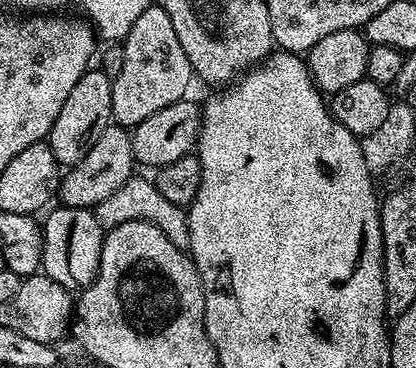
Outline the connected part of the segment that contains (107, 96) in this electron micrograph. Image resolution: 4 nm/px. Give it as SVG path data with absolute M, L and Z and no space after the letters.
M99 67L88 68L87 73L77 79L73 92L69 99L65 99L61 112L45 138L60 166L70 167L81 163L81 159L85 159L85 155L94 147L108 125L112 124L111 82L112 78L106 77Z

